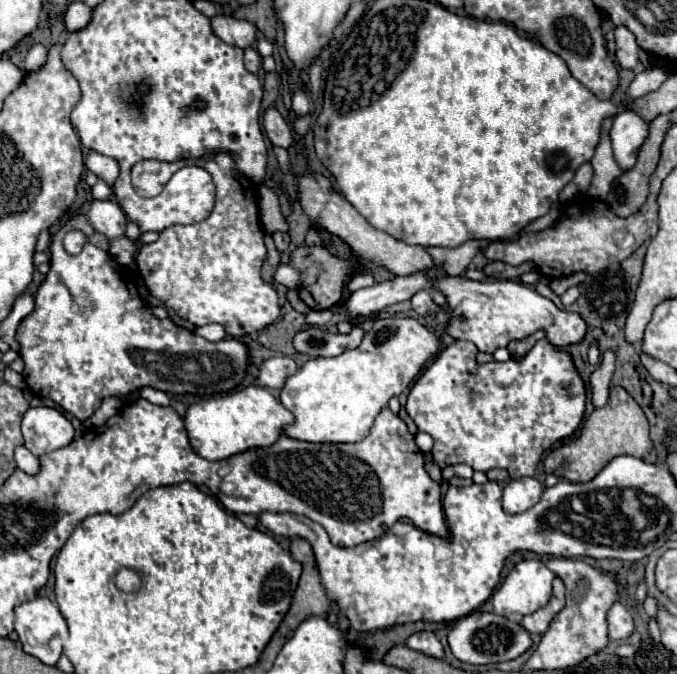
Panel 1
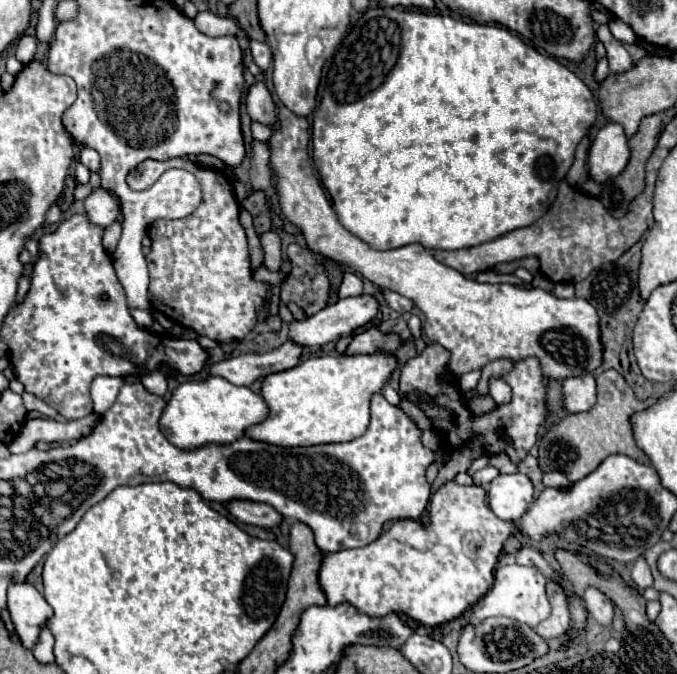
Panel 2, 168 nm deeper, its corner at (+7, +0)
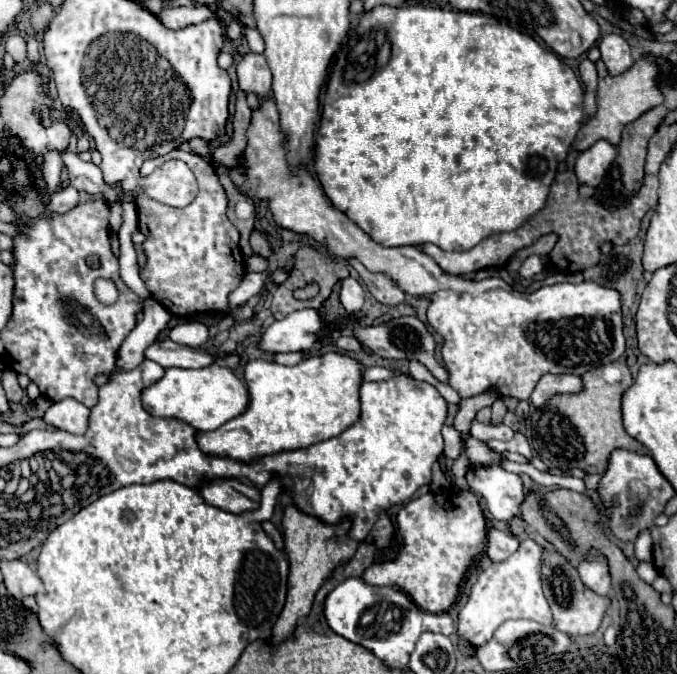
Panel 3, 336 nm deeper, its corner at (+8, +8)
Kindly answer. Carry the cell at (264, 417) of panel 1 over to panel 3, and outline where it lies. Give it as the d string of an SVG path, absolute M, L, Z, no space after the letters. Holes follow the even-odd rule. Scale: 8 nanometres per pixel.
M216 363L200 369L168 367L160 381L142 391L142 407L156 417L176 417L194 429L214 431L248 407L248 391L244 391L244 383L228 367Z

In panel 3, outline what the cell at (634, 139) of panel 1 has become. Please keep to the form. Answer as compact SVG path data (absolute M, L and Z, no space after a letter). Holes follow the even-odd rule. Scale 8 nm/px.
M598 141L590 149L580 153L576 159L576 167L574 167L578 183L590 185L590 187L600 185L614 157L616 157L616 147L612 147L608 141Z

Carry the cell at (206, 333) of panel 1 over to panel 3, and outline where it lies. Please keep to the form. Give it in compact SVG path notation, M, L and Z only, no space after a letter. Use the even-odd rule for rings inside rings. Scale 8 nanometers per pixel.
M198 321L180 323L170 331L170 339L188 347L202 347L208 341L208 329L204 323Z

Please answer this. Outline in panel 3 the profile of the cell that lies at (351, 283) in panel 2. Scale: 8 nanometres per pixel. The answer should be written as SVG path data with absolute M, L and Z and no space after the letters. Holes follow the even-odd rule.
M348 277L342 281L342 293L340 293L340 299L342 299L342 305L348 313L356 313L362 309L364 305L364 289L362 285L354 279L354 277Z

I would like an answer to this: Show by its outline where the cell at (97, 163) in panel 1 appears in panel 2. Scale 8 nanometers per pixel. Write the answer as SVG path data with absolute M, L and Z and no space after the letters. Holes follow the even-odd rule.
M83 147L81 153L79 153L79 161L89 169L89 171L101 171L101 157L95 149L89 149L89 147Z

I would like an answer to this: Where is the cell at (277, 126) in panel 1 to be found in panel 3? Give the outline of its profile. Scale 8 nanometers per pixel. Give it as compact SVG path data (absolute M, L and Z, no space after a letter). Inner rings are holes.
M246 53L242 61L236 65L238 71L238 85L246 93L256 93L258 97L266 97L272 87L272 73L270 67L260 53Z

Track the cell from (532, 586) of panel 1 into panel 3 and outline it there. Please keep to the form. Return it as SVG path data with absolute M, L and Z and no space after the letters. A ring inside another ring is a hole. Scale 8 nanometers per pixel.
M522 539L518 551L514 551L506 561L492 563L482 569L470 589L468 601L458 609L458 637L464 637L474 647L480 647L488 643L494 631L508 619L532 619L542 625L552 625L552 611L542 593L540 559L542 547L532 539Z

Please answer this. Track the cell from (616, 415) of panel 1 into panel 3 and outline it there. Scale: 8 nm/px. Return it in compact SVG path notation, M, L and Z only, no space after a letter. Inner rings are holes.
M614 361L610 365L596 367L582 375L582 383L584 389L580 393L554 395L548 399L544 407L538 407L532 413L532 447L538 453L538 457L548 467L558 467L564 471L580 467L586 473L604 473L608 469L608 459L614 449L648 453L648 449L640 441L630 437L622 425L620 399L622 393L632 385L628 365L622 361Z

